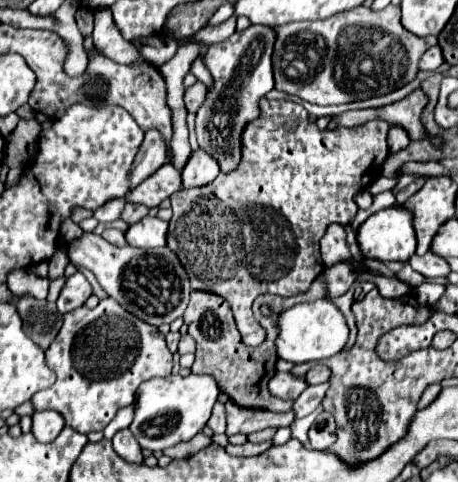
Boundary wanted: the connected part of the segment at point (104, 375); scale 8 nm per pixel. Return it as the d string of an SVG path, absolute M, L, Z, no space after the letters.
M105 297L95 309L81 307L65 313L63 319L59 335L45 353L57 381L33 395L35 411L59 411L65 423L81 433L103 431L121 407L135 401L137 387L143 381L171 375L173 355L165 345L165 335L157 327L129 315L115 299Z

